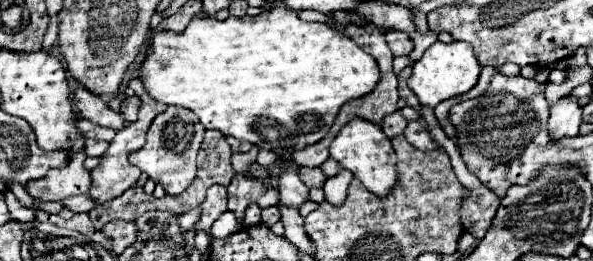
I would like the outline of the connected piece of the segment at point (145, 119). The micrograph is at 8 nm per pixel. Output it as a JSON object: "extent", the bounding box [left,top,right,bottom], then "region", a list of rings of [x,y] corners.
{"extent":[87,76,167,204],"region":[[[133,76],[133,78],[129,80],[129,88],[133,88],[135,94],[141,98],[139,118],[137,118],[137,122],[133,122],[133,124],[129,124],[127,128],[123,128],[121,132],[117,132],[117,136],[115,136],[113,142],[109,144],[105,156],[101,156],[99,166],[91,170],[91,190],[89,190],[87,196],[89,196],[91,200],[95,200],[97,204],[105,204],[105,202],[117,198],[119,194],[123,194],[125,190],[129,190],[131,186],[135,186],[135,182],[137,182],[139,176],[141,176],[141,170],[139,170],[137,166],[129,164],[129,154],[133,154],[133,152],[137,152],[139,148],[145,146],[145,134],[147,134],[147,130],[149,130],[153,118],[155,118],[157,114],[161,114],[161,112],[167,108],[167,104],[161,104],[161,102],[153,100],[153,98],[147,94],[147,90],[145,90],[145,86],[143,86],[143,82],[141,82],[139,76]]]}

